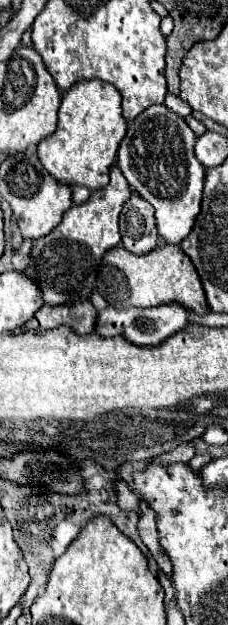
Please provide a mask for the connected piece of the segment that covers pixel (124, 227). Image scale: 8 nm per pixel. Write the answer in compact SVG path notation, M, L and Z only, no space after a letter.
M135 190L119 216L119 230L123 246L133 254L147 254L159 244L153 206Z

